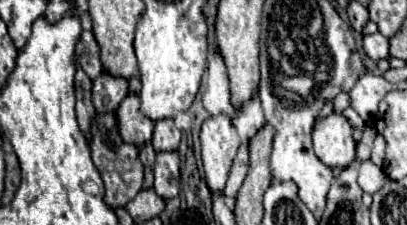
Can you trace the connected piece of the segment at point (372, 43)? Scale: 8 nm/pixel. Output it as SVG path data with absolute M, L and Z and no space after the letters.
M380 32L364 36L364 52L372 58L372 60L380 60L380 58L388 58L388 38L382 36Z

